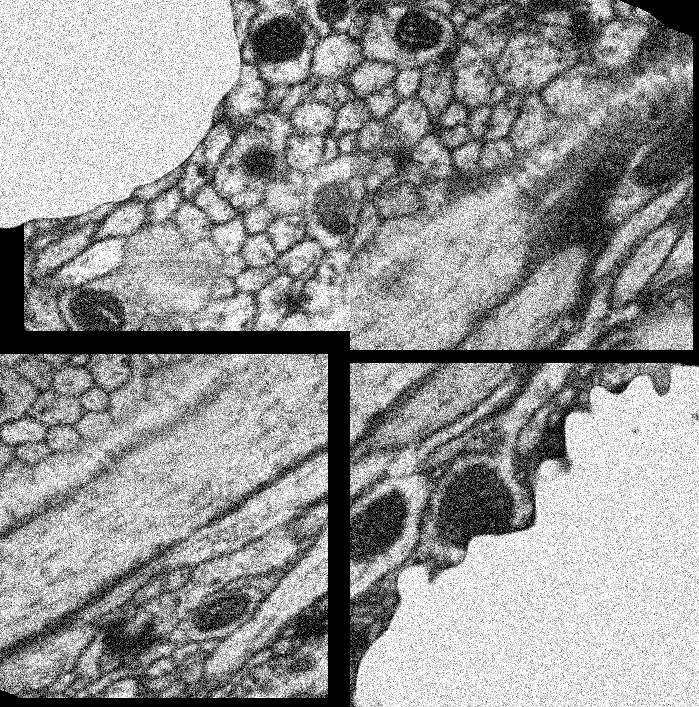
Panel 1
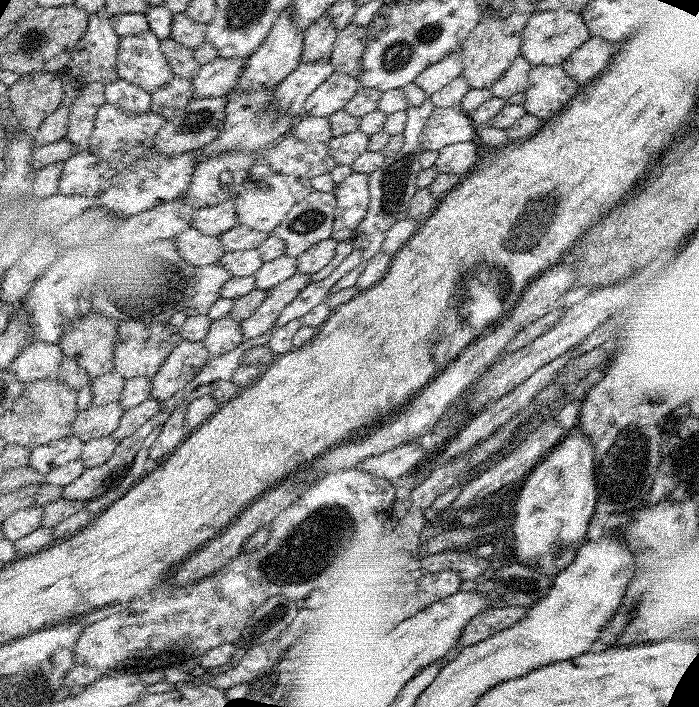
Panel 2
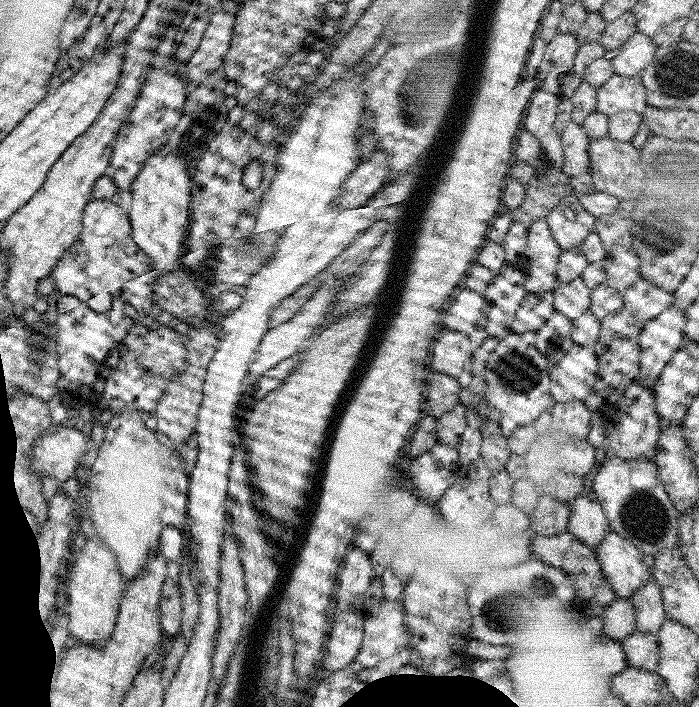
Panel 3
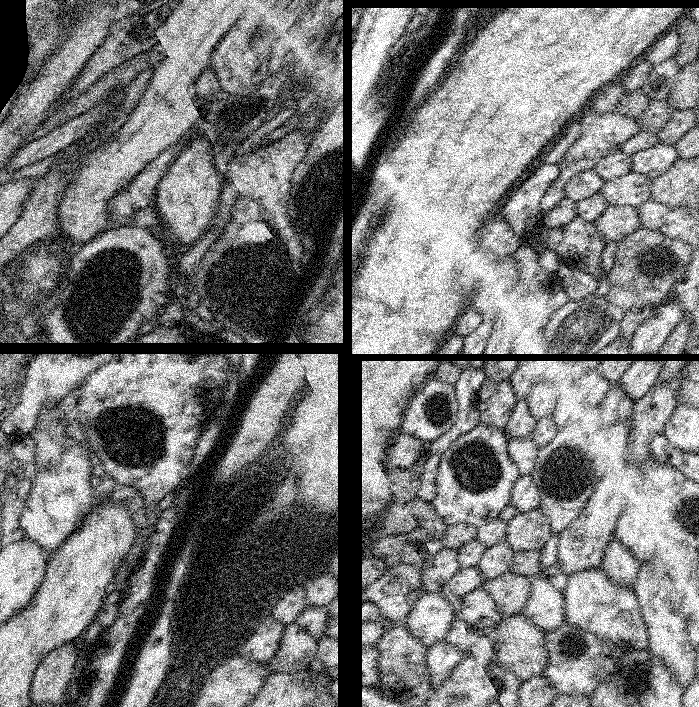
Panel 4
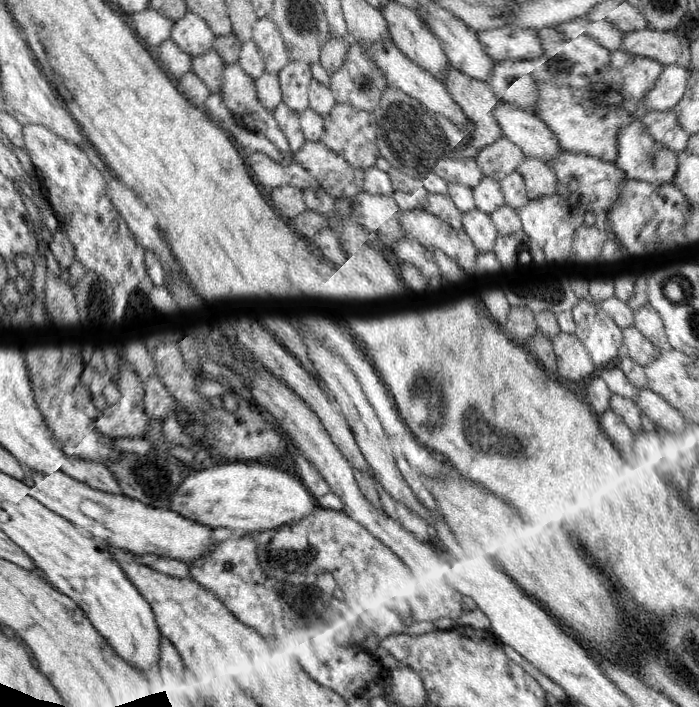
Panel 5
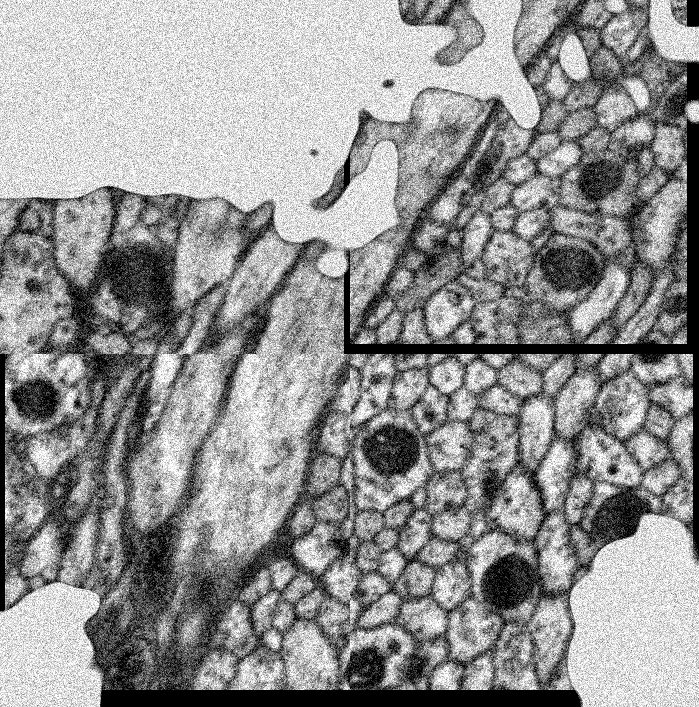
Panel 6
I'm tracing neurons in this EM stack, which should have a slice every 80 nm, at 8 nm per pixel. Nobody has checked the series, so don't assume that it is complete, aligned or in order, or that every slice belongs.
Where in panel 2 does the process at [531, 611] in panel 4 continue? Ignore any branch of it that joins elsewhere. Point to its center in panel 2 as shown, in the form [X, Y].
[331, 95]

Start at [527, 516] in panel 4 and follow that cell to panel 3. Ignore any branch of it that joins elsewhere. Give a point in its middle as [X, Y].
[576, 459]

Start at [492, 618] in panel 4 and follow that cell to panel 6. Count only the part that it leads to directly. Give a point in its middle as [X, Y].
[384, 612]

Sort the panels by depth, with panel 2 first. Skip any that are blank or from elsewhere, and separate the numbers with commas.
2, 5, 3, 6, 1, 4

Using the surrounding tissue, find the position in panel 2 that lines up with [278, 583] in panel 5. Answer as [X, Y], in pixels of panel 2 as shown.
[657, 478]

